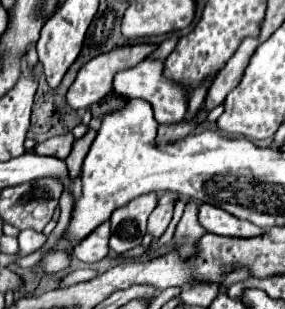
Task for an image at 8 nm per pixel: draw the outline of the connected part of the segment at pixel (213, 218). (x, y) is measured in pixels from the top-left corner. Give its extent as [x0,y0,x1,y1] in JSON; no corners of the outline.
[199,203,265,237]

